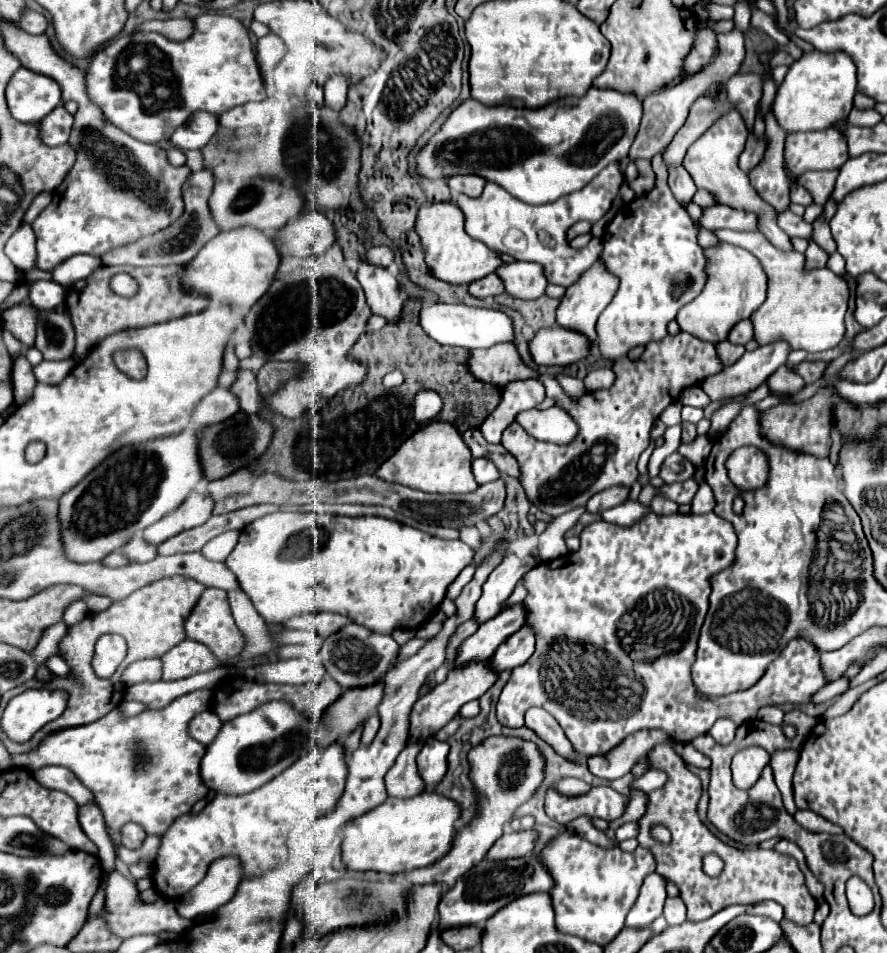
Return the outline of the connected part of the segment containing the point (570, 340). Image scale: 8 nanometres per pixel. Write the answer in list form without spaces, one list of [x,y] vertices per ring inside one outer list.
[[[544,328],[536,332],[534,338],[528,342],[530,356],[538,366],[566,366],[578,362],[580,358],[586,358],[590,354],[588,346],[590,344],[586,336],[566,328]]]

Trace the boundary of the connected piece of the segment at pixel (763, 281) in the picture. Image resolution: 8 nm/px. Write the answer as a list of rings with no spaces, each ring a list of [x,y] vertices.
[[[718,242],[712,248],[704,248],[704,256],[706,256],[704,272],[708,272],[704,290],[696,300],[680,308],[675,320],[678,320],[682,330],[692,332],[700,340],[716,344],[726,340],[732,324],[750,318],[750,314],[766,300],[768,278],[766,272],[762,270],[760,260],[756,260],[756,256],[752,256],[744,248]]]

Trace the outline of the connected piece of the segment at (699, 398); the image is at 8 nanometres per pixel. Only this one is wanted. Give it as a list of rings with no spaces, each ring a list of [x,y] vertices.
[[[692,386],[680,392],[680,402],[688,406],[696,406],[696,408],[706,408],[710,404],[710,398],[706,396],[706,392],[700,386]]]

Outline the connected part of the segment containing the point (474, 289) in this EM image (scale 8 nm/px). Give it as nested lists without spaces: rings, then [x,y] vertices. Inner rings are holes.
[[[488,274],[486,278],[480,278],[468,286],[468,292],[478,300],[490,300],[504,292],[504,286],[496,274]]]

